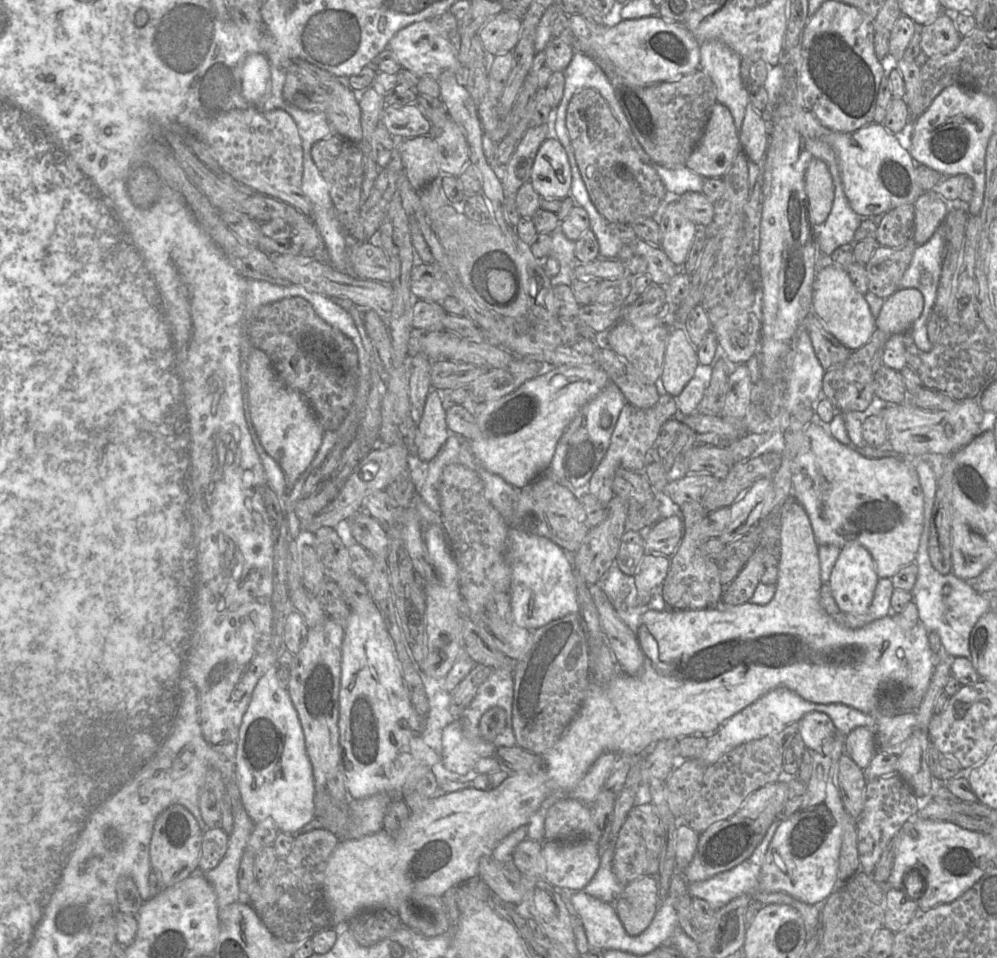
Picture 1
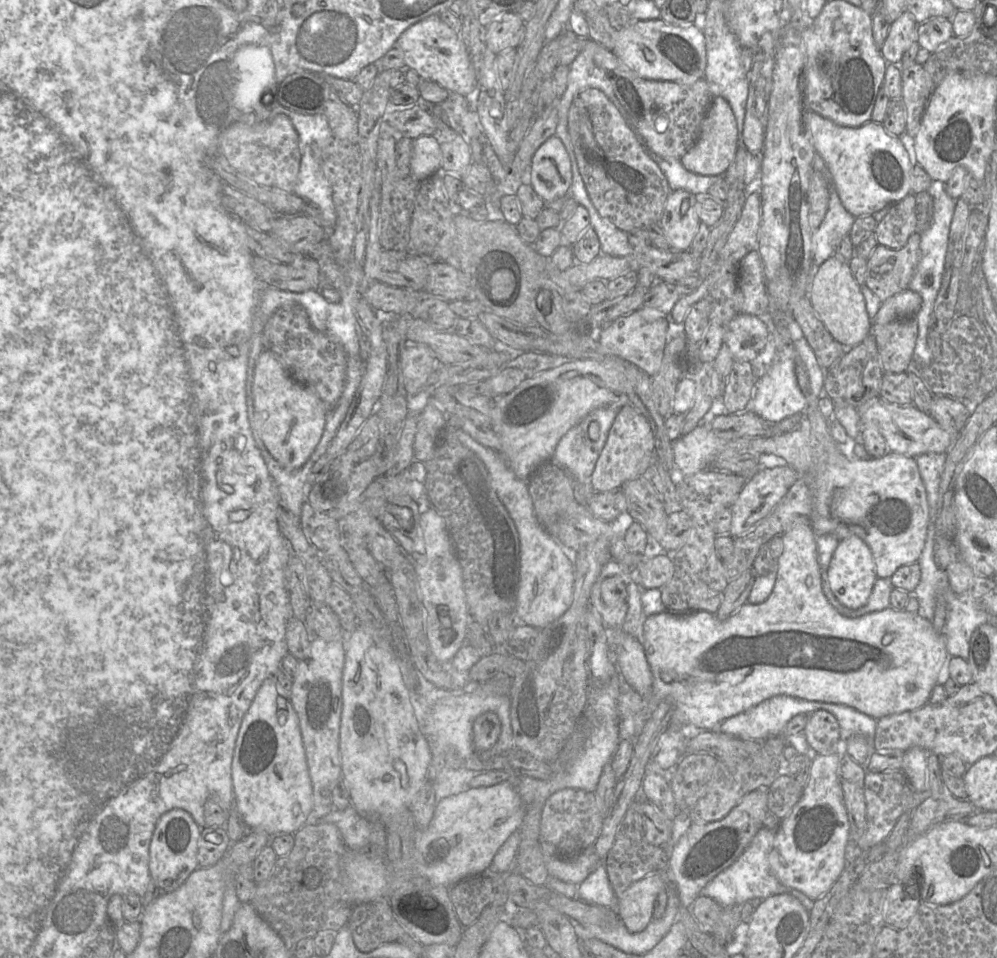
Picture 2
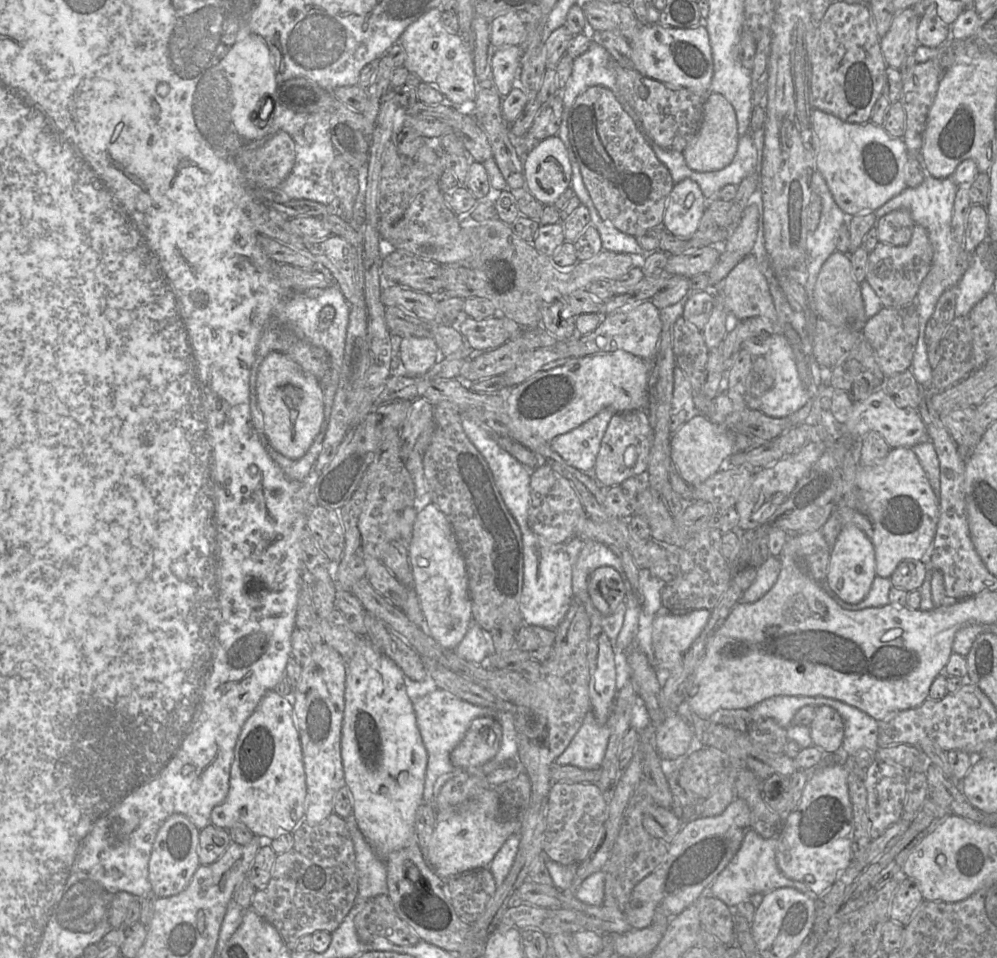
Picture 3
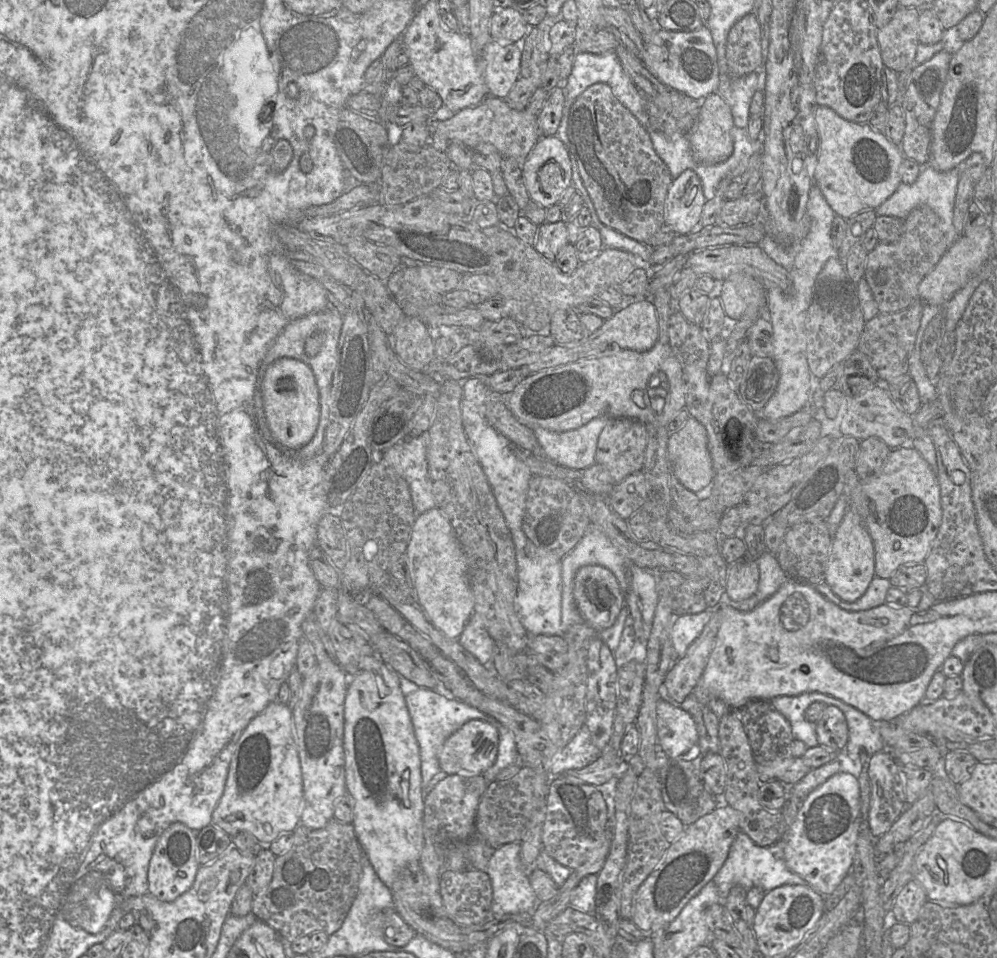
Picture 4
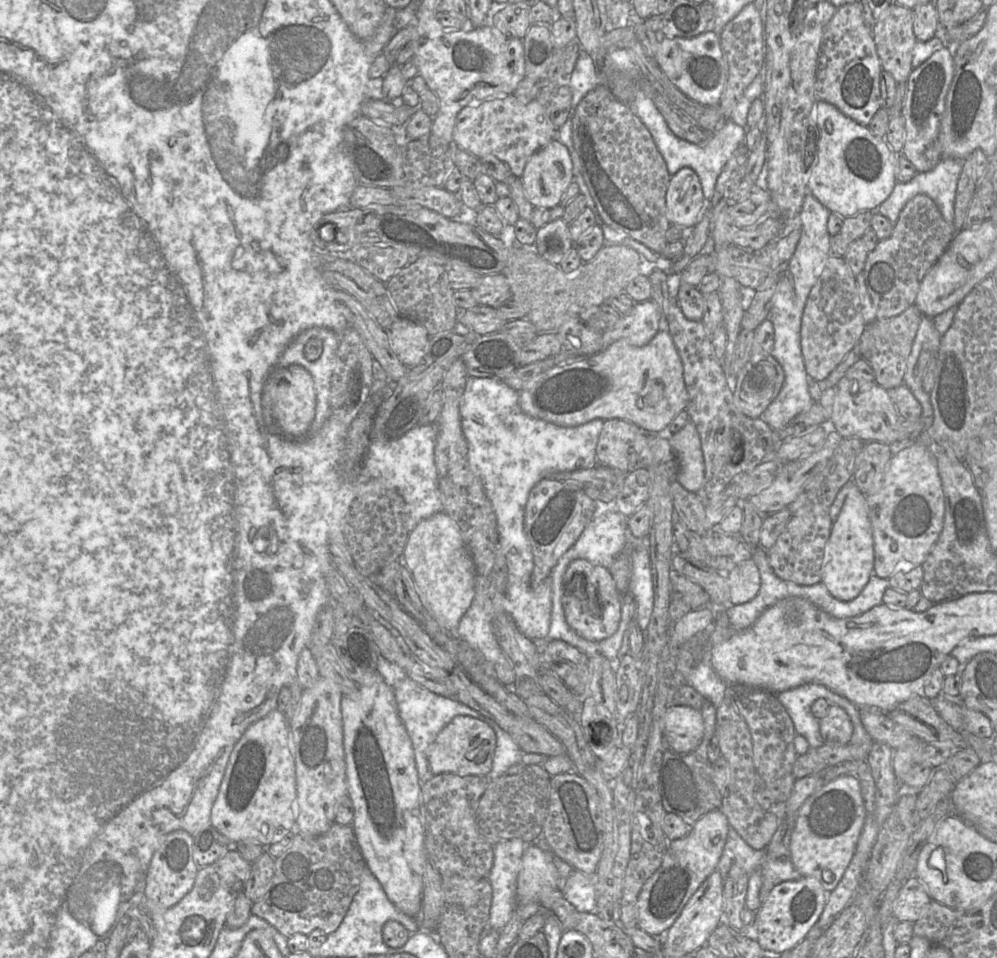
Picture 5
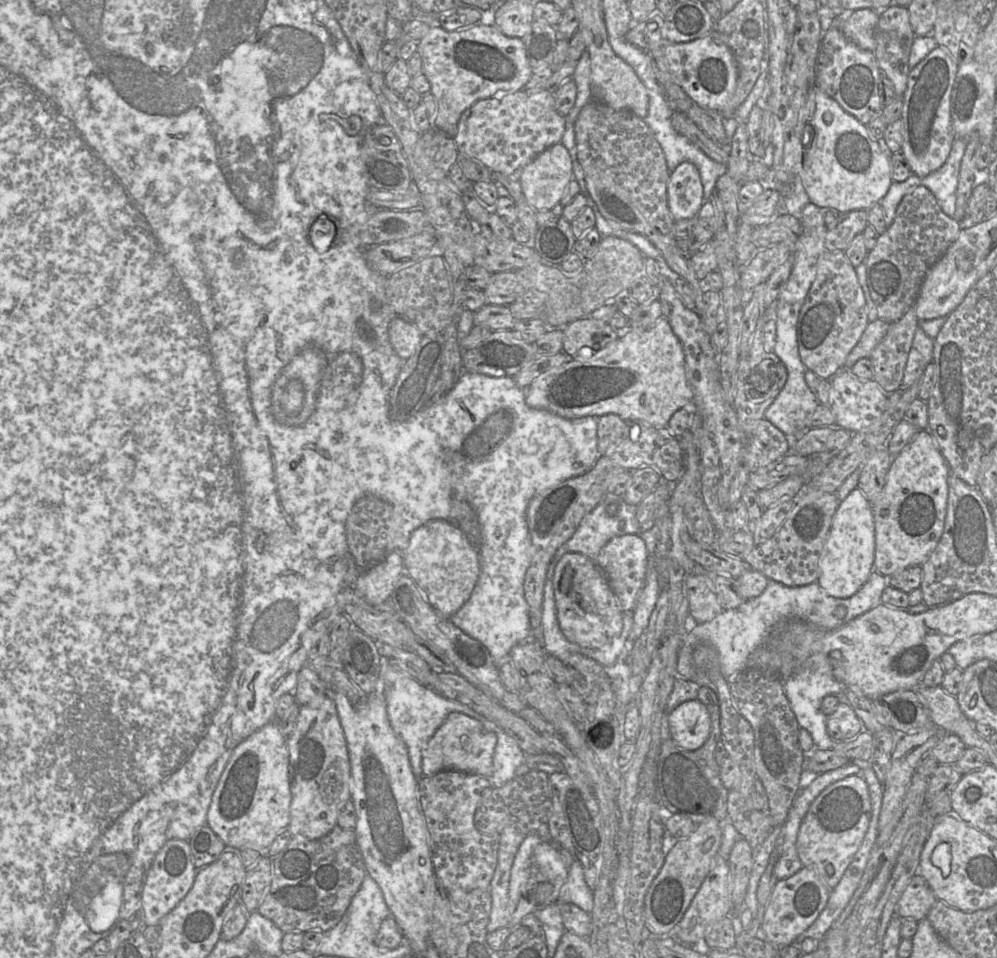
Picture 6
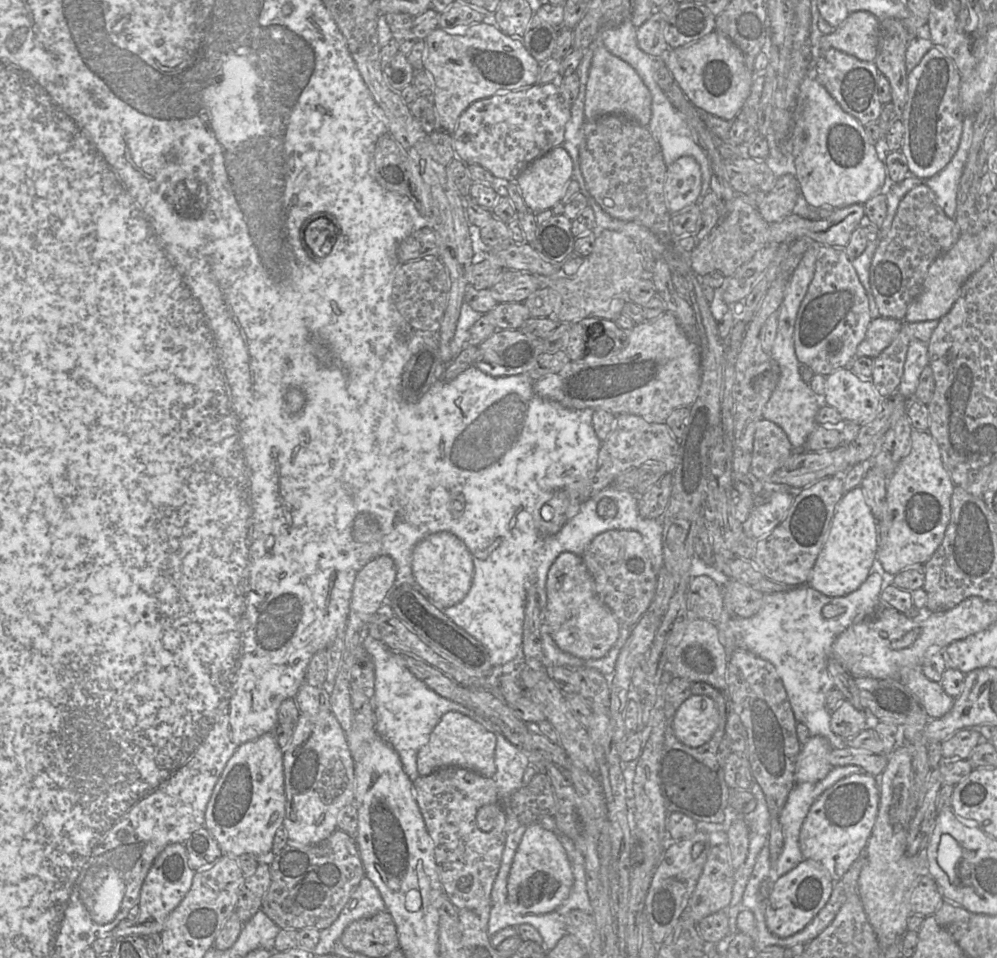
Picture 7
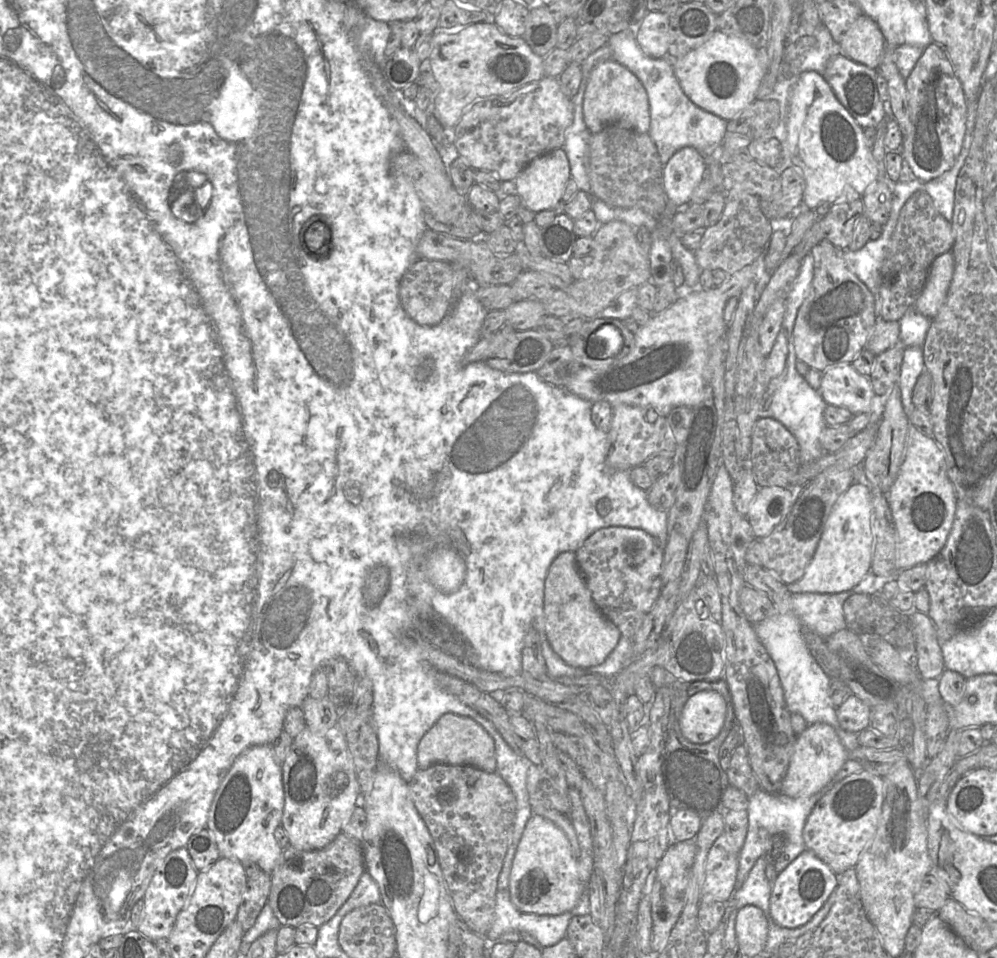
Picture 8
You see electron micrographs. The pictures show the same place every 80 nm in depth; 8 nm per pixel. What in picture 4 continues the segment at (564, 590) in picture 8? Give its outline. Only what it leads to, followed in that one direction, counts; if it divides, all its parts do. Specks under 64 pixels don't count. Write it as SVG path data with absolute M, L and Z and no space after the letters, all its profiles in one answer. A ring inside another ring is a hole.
M585 565L577 570L573 598L580 615L596 630L612 626L624 606L616 577L600 565Z

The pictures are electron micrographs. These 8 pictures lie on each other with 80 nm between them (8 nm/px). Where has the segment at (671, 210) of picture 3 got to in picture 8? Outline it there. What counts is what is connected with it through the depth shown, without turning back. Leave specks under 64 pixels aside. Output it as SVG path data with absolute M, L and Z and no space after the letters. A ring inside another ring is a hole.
M684 147L664 165L664 189L677 209L689 204L691 195L706 174L706 159L695 148Z

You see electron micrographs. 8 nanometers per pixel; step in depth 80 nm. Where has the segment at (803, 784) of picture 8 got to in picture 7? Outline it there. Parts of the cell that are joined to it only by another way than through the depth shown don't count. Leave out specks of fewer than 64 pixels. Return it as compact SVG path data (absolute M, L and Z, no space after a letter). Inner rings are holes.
M811 736L802 745L796 761L796 783L813 783L826 777L833 768L830 764L832 750L833 747L827 738Z

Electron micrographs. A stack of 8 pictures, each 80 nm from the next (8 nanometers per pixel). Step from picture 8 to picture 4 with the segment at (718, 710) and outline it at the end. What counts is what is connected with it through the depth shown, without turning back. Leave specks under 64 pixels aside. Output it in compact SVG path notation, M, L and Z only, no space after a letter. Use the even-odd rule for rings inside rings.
M660 698L656 706L658 747L668 758L681 757L698 744L696 723L680 705Z

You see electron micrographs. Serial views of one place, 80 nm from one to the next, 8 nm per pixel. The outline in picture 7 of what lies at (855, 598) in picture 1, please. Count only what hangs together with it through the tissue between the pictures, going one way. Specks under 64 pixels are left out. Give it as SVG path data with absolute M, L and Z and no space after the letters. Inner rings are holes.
M858 486L844 493L832 518L824 545L811 571L809 584L828 597L846 596L858 589L877 565L877 522Z

